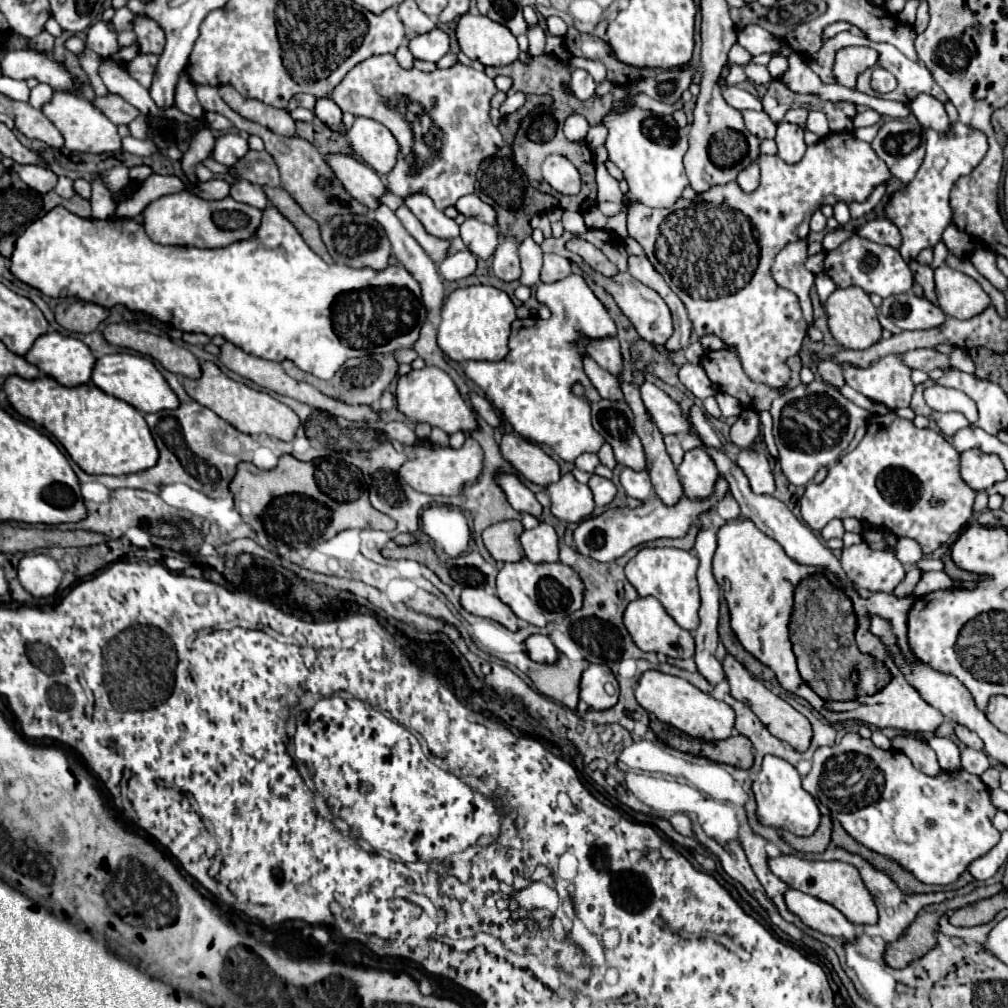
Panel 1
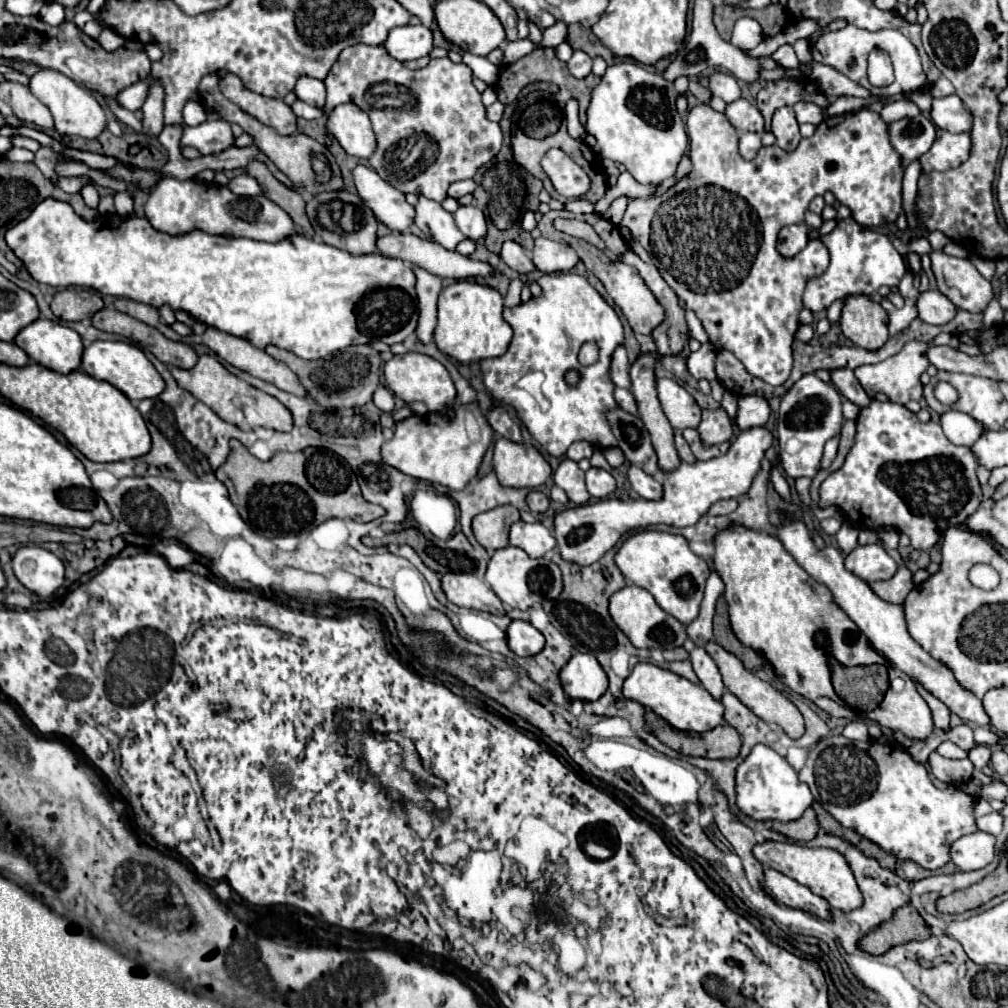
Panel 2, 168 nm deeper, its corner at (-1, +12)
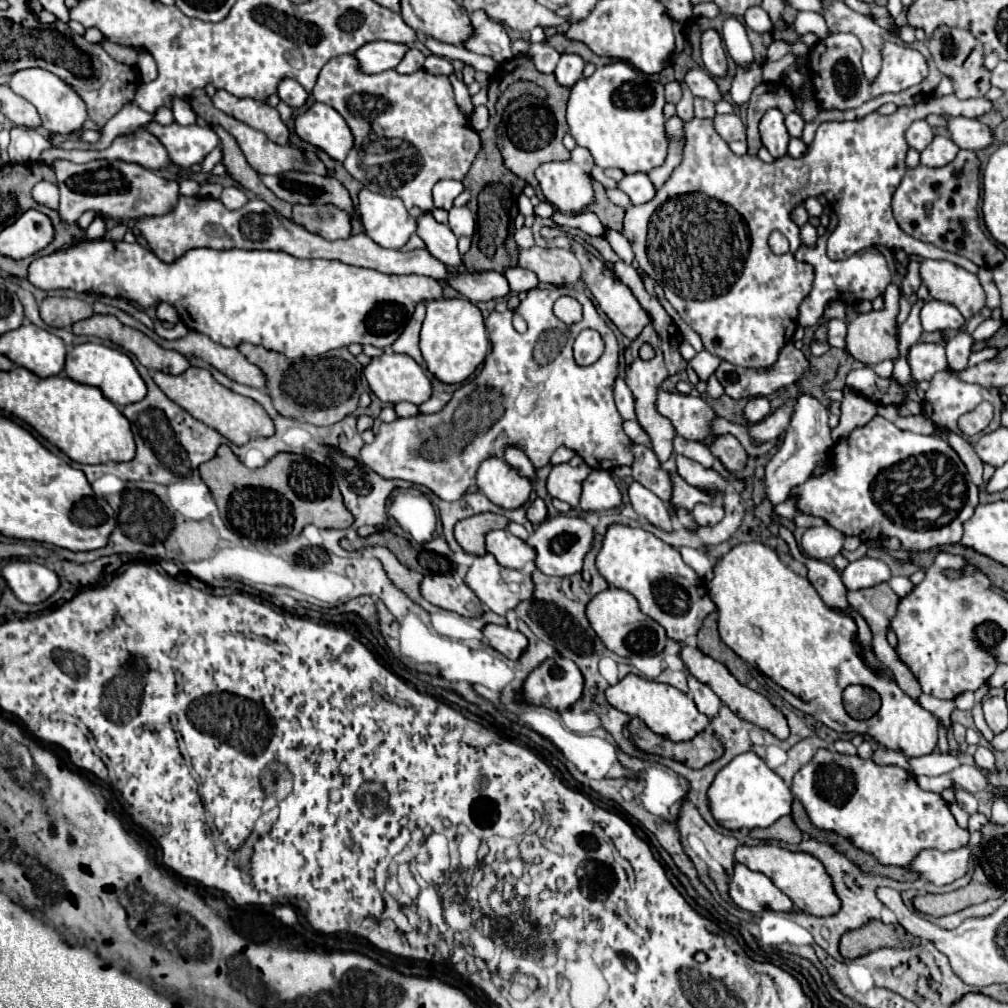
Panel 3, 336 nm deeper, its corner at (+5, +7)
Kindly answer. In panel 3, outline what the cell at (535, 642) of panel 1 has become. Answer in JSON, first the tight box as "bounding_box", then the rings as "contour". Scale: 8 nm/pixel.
{"bounding_box":[483,624,527,660],"contour":[[[487,624],[483,628],[483,636],[487,638],[491,648],[501,652],[509,660],[519,660],[527,648],[527,638],[519,630],[511,630],[507,626]]]}

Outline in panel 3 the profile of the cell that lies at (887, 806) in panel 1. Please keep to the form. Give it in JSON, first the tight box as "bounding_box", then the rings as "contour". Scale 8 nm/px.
{"bounding_box":[793,748,969,866],"contour":[[[821,748],[795,774],[793,792],[817,828],[849,838],[881,864],[907,866],[925,848],[949,852],[969,840],[969,832],[955,822],[947,802],[939,794],[921,790],[915,778],[897,766],[879,766],[873,760]]]}

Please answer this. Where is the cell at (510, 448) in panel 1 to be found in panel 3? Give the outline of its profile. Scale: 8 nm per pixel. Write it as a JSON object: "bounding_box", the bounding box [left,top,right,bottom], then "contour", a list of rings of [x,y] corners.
{"bounding_box":[477,458,531,510],"contour":[[[487,458],[477,470],[477,488],[505,510],[521,508],[531,494],[531,482],[501,458]]]}

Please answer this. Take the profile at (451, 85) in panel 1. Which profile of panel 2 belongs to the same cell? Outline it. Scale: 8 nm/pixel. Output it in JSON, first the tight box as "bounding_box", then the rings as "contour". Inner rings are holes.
{"bounding_box":[325,45,503,203],"contour":[[[353,45],[351,49],[345,49],[339,55],[337,63],[333,65],[331,73],[325,79],[325,87],[327,87],[325,111],[331,111],[341,103],[355,103],[371,117],[377,135],[377,151],[369,159],[369,165],[387,183],[391,183],[395,189],[403,193],[425,195],[427,199],[441,203],[447,197],[447,189],[451,183],[473,179],[477,169],[489,159],[493,159],[501,149],[503,141],[501,127],[499,123],[487,119],[481,93],[473,85],[473,71],[465,63],[453,63],[449,57],[431,59],[427,67],[411,71],[401,61],[395,61],[381,45],[379,47]],[[423,137],[427,137],[437,147],[433,147],[433,151],[429,149],[425,151],[425,145],[421,143]]]}

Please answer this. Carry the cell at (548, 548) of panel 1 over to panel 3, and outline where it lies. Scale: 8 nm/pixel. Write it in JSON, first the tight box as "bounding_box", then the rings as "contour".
{"bounding_box":[485,530,535,570],"contour":[[[491,530],[485,536],[485,548],[501,566],[513,570],[521,570],[527,562],[535,560],[535,550],[509,530]]]}

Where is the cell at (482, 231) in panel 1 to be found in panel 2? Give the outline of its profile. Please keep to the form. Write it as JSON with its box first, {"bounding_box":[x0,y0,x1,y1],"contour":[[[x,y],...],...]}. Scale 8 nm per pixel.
{"bounding_box":[453,205,487,241],"contour":[[[475,205],[459,207],[453,213],[453,217],[455,217],[457,227],[461,229],[461,233],[467,239],[477,241],[477,239],[483,239],[487,235],[487,217],[479,207],[475,207]]]}

